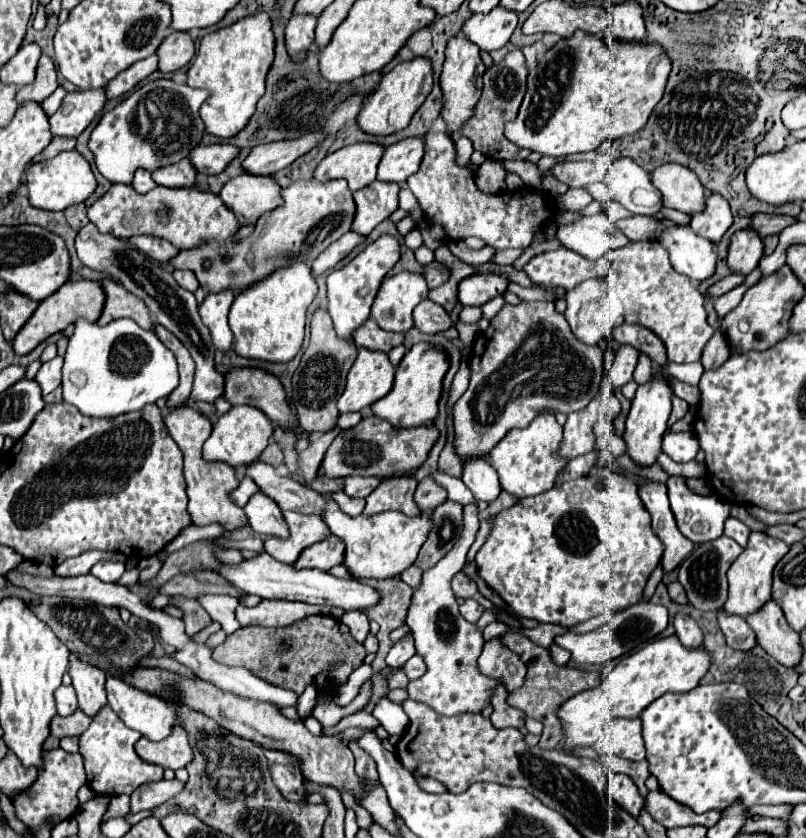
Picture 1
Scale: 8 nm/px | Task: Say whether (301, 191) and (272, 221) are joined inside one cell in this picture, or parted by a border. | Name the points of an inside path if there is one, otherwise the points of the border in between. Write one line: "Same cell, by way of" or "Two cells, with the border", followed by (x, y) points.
Same cell, by way of (292, 199)

